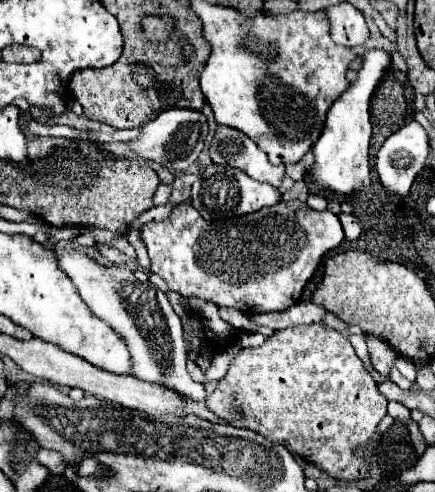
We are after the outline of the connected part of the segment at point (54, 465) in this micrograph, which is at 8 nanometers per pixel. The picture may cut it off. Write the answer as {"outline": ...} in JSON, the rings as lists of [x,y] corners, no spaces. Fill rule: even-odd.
{"outline":[[[40,449],[36,453],[36,463],[44,465],[52,475],[62,475],[66,469],[62,455],[58,455],[58,451],[52,451],[52,449]]]}

